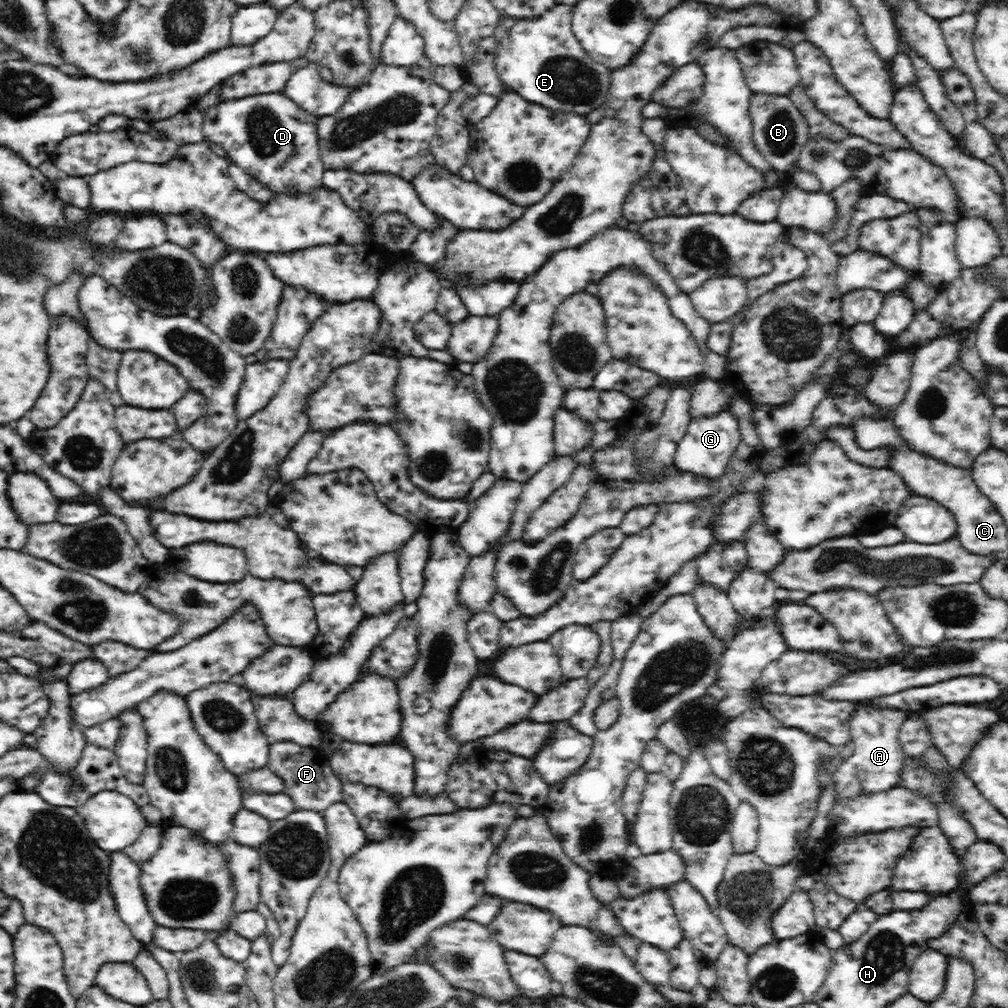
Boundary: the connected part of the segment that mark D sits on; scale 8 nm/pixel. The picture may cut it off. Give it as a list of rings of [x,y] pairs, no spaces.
[[[284,91],[259,93],[222,101],[204,112],[202,135],[272,192],[301,194],[322,187],[326,170],[319,149],[318,119],[299,108]]]

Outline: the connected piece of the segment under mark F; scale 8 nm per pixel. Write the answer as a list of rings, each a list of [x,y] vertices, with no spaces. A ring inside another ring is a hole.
[[[275,742],[269,745],[267,767],[284,781],[284,791],[297,809],[311,809],[322,814],[331,804],[342,801],[342,782],[330,768],[328,757],[317,749],[295,742]]]

